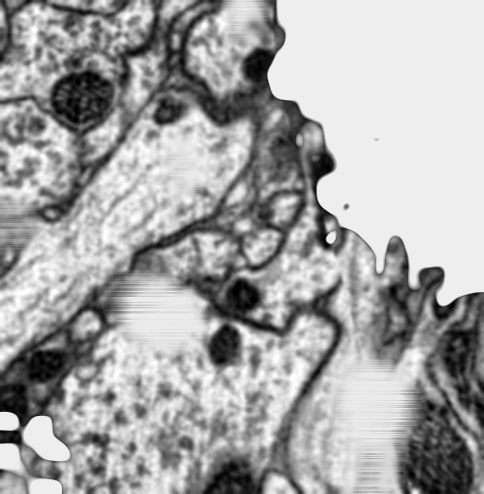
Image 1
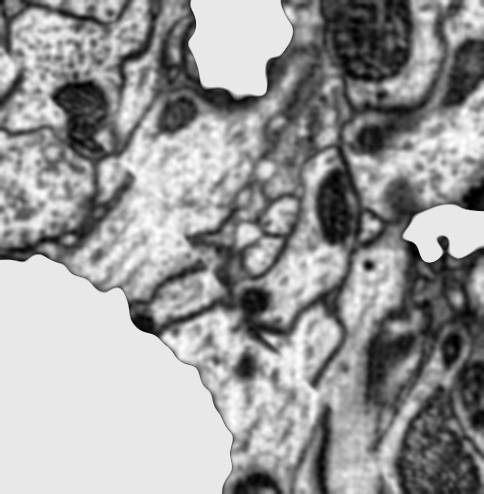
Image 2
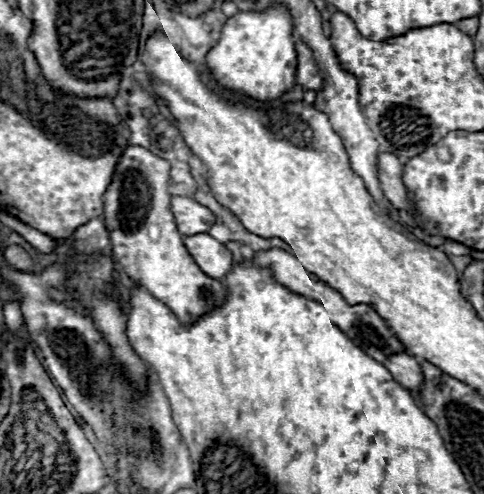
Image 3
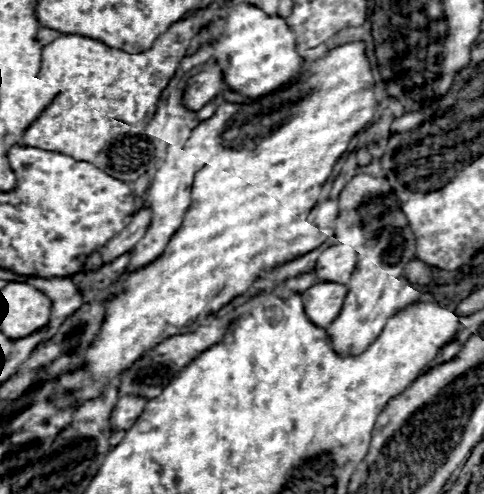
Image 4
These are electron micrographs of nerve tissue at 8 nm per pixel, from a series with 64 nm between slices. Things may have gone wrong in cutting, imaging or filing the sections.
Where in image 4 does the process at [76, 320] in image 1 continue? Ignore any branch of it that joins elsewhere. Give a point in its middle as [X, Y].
[125, 415]

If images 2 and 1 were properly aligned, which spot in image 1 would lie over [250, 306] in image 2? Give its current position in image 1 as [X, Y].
[248, 299]

